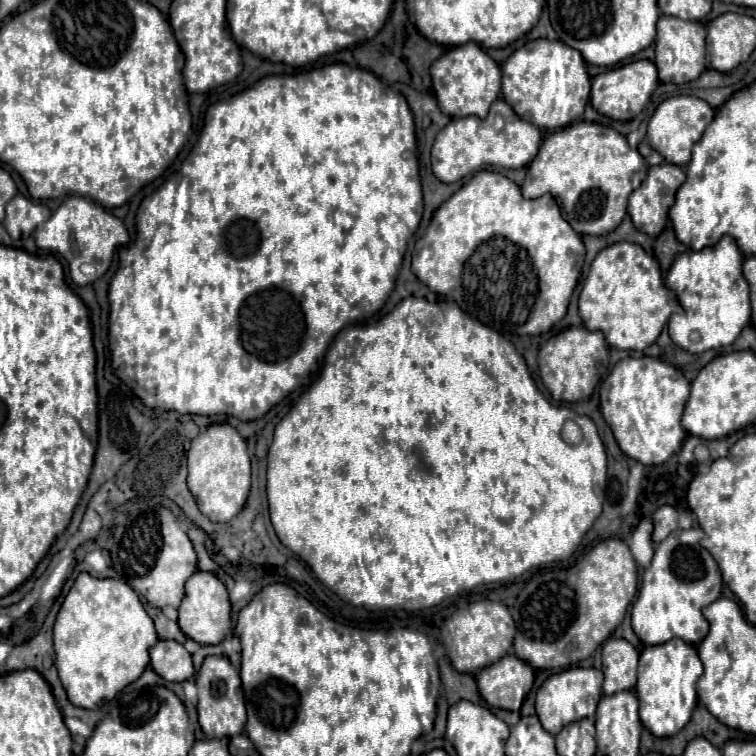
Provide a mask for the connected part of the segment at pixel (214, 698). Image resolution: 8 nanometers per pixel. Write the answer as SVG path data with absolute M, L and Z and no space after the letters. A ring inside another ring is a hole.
M206 657L198 675L196 675L196 687L198 687L198 723L208 739L230 739L234 735L240 735L246 725L246 707L244 707L244 695L240 673L232 667L232 663L226 657Z

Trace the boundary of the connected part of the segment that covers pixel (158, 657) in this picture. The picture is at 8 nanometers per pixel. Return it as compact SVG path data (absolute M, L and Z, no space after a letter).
M158 641L150 649L152 669L166 681L188 681L194 675L190 653L178 641Z

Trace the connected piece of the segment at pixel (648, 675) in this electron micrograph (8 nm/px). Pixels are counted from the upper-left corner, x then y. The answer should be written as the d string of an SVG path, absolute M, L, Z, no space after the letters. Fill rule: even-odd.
M670 639L662 645L642 649L635 691L640 699L640 721L650 733L670 737L690 721L696 707L696 681L702 671L704 667L696 649L682 639Z

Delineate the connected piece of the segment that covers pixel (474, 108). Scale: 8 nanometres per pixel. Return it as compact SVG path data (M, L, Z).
M476 43L452 47L450 51L446 51L440 59L432 63L430 75L440 111L454 119L468 115L484 119L488 115L492 101L496 101L500 95L500 67Z

